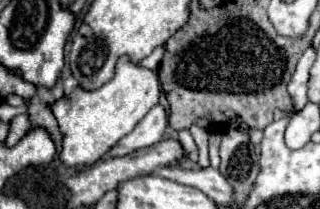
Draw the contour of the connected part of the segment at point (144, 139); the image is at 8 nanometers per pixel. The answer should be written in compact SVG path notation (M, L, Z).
M157 104L149 110L149 114L135 126L135 130L131 134L127 134L125 138L119 140L119 144L115 148L111 148L109 154L113 156L125 156L133 150L139 150L139 148L147 148L155 142L159 142L165 134L165 128L167 128L167 110Z

